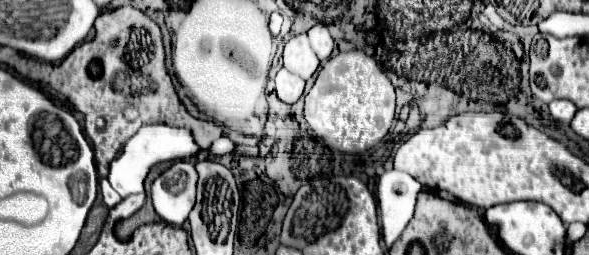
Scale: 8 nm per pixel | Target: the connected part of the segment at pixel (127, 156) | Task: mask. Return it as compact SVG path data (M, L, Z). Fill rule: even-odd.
M149 124L141 126L139 132L132 136L124 146L122 152L111 162L109 168L109 182L113 184L115 190L119 190L121 198L127 198L131 194L141 194L143 190L143 180L151 166L159 162L171 162L171 160L187 160L193 158L201 152L197 142L193 140L191 132L185 128L175 128L175 126L165 126L165 124Z

